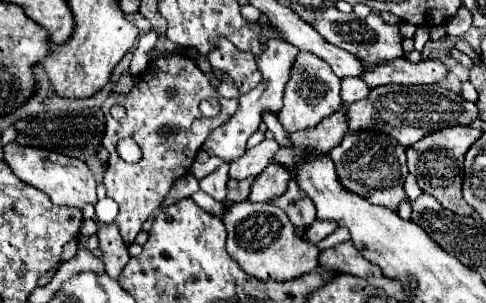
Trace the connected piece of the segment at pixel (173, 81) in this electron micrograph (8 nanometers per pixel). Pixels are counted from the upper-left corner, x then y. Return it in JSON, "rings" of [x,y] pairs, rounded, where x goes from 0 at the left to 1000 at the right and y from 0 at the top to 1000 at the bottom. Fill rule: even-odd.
{"rings":[[[350,182],[350,188],[325,188],[309,208],[309,221],[280,261],[276,294],[255,320],[251,307],[230,307],[214,347],[214,386],[218,386],[218,446],[210,459],[210,479],[226,498],[222,551],[214,571],[214,617],[218,644],[235,657],[247,683],[247,703],[239,716],[239,743],[247,756],[247,776],[259,802],[272,802],[284,762],[292,756],[292,736],[313,710],[313,696],[333,670],[350,617],[362,591],[383,578],[399,538],[399,518],[424,452],[453,413],[461,413],[490,360],[490,327],[461,327],[444,300],[440,281],[424,261],[424,248],[407,228],[407,215],[379,182]],[[420,320],[444,320],[457,347],[453,386],[424,393],[407,366],[407,340]],[[251,347],[263,373],[259,399],[239,406],[226,386],[226,353]],[[243,459],[276,459],[292,498],[292,525],[280,538],[259,538],[239,505]]]}

